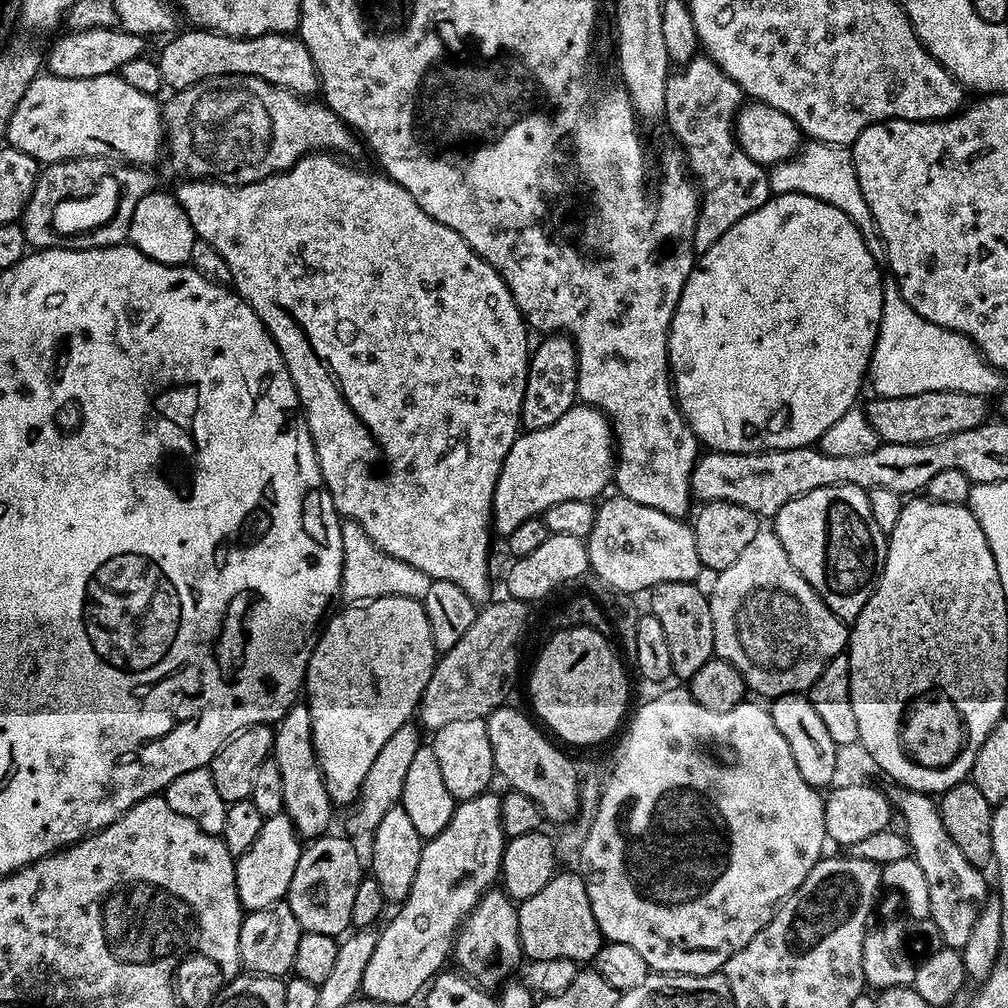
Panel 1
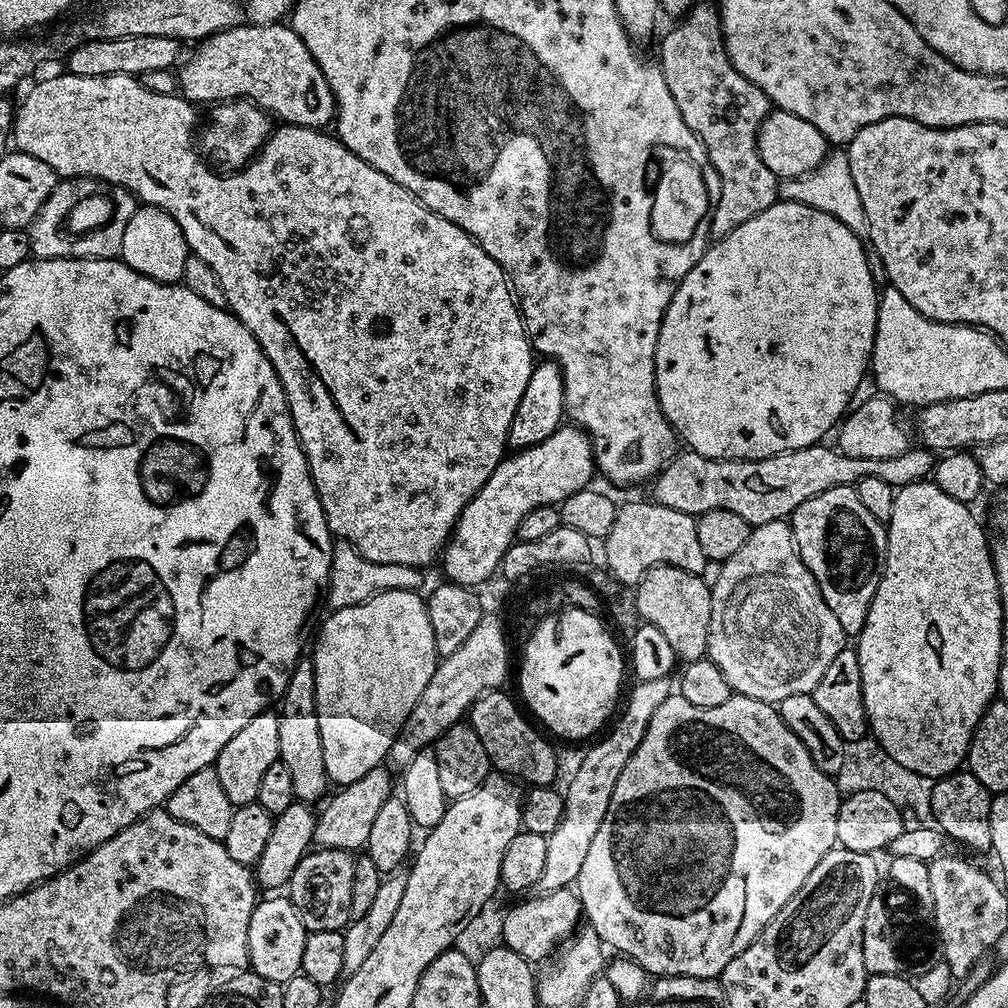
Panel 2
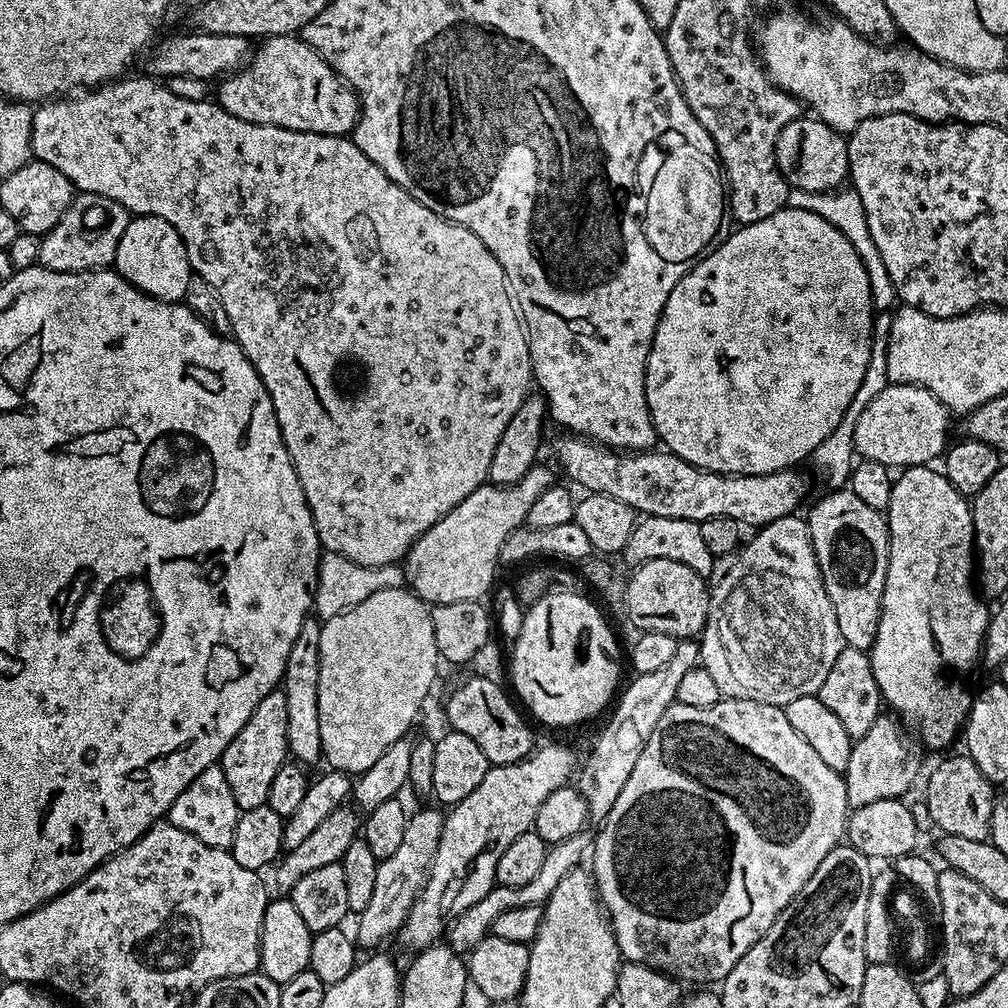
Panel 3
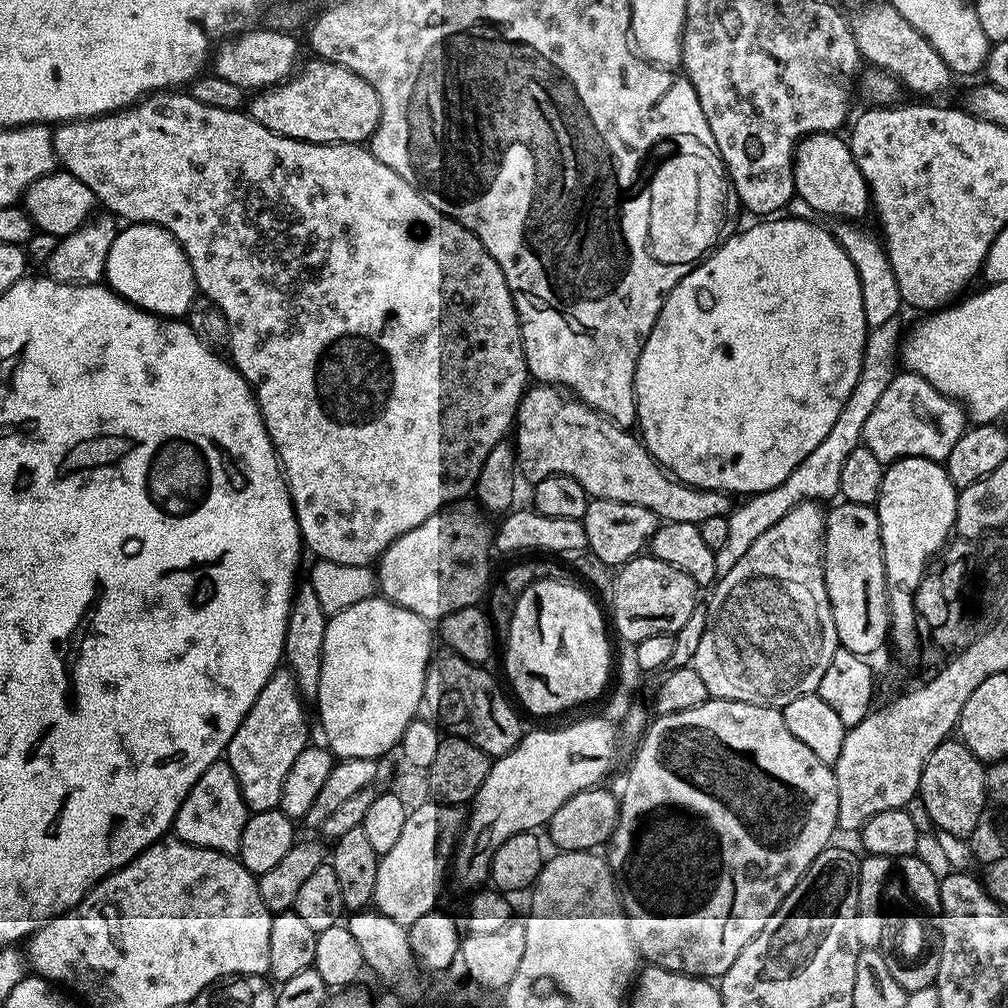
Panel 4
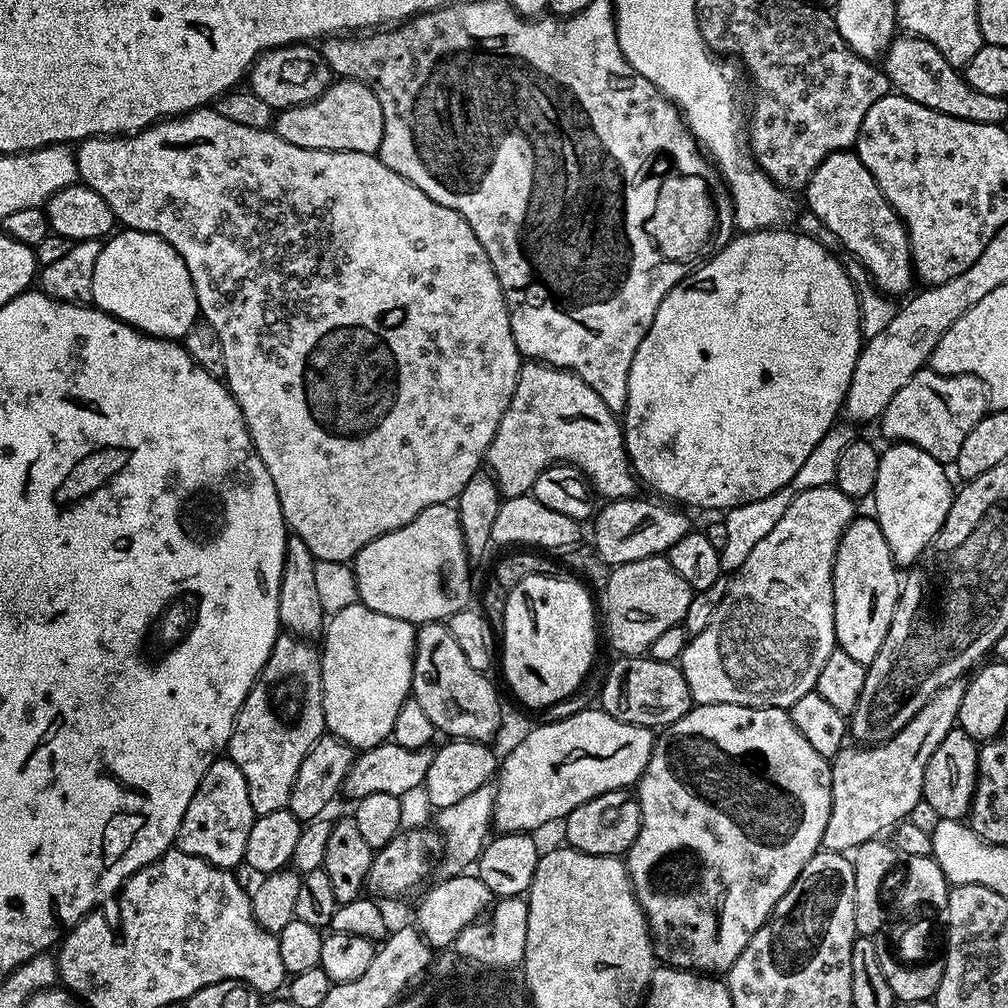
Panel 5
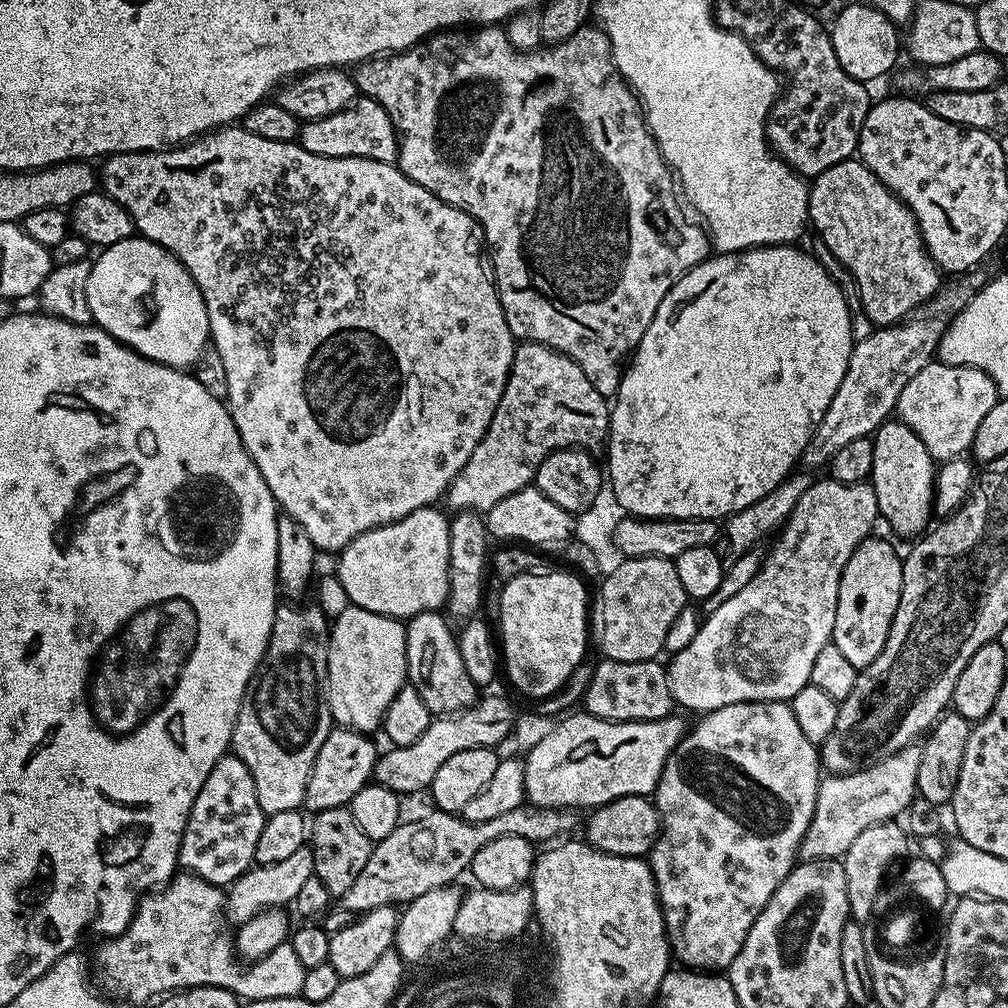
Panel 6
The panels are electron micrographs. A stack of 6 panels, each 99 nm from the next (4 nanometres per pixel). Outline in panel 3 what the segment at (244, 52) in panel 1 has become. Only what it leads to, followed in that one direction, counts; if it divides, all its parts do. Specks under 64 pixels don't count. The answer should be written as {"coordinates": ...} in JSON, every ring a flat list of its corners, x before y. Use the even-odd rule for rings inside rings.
{"coordinates":[[299,35,270,36,244,67,219,81,218,103,234,118,310,134,348,136,360,116,360,99]]}

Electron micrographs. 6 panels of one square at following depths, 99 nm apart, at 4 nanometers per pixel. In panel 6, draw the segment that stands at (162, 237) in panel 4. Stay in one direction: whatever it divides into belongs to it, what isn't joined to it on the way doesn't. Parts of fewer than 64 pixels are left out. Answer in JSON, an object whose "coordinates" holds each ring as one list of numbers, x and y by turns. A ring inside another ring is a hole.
{"coordinates":[[134,234,130,238,126,238,122,242,114,242,110,247,103,249,99,253,97,260,91,261,92,269,90,270,89,281,86,285,86,302,89,304,89,312,97,328,104,332,108,332,114,339,120,341,127,348,133,348,138,354,142,354,148,360,153,360,159,364,165,364,171,368,188,370,199,361,204,355,210,344,208,335,208,315,206,314,206,302,202,298,202,294,198,290,198,286,194,282,194,278,182,266,182,262,178,262,178,258,174,258,174,254,170,254,162,246,158,246,154,242,145,240,143,236]]}

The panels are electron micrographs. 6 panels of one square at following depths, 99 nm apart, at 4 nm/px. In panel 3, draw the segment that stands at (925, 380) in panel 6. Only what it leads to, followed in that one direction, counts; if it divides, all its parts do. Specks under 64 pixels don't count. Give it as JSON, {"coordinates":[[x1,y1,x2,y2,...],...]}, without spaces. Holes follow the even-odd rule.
{"coordinates":[[889,383,866,406,854,426,855,455,885,464,889,470,931,465,932,459,943,457,949,447,948,419,948,408,930,390,917,384]]}

